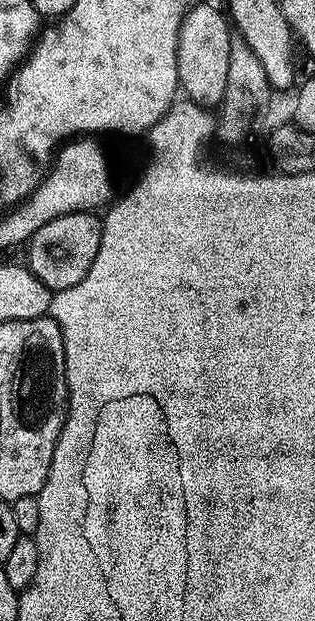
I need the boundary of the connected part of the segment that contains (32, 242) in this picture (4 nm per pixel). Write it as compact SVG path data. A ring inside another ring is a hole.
M72 212L47 222L47 226L39 226L37 233L27 242L27 267L43 286L53 292L67 290L75 286L75 282L83 282L87 270L91 270L91 262L95 262L95 254L99 254L102 223L102 217L92 212Z

